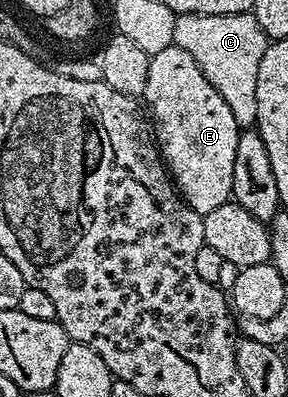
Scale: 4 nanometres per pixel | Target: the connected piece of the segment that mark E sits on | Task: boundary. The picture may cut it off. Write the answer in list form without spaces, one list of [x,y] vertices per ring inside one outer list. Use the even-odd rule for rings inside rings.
[[[172,45],[150,57],[143,102],[151,115],[151,126],[165,169],[185,203],[196,214],[204,216],[215,212],[219,204],[230,201],[235,144],[239,144],[241,130],[235,116],[231,116],[231,108],[227,108],[227,100],[223,100],[211,80],[203,76],[191,52],[183,52],[183,48]]]

